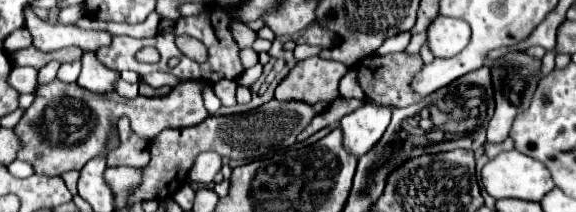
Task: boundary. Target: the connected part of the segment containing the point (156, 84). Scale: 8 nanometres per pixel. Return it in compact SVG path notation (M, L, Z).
M153 72L153 74L141 76L141 82L149 84L149 86L153 86L153 88L161 88L161 86L171 86L171 88L175 88L181 80L179 80L177 76L173 76L173 74L167 74L167 72Z

